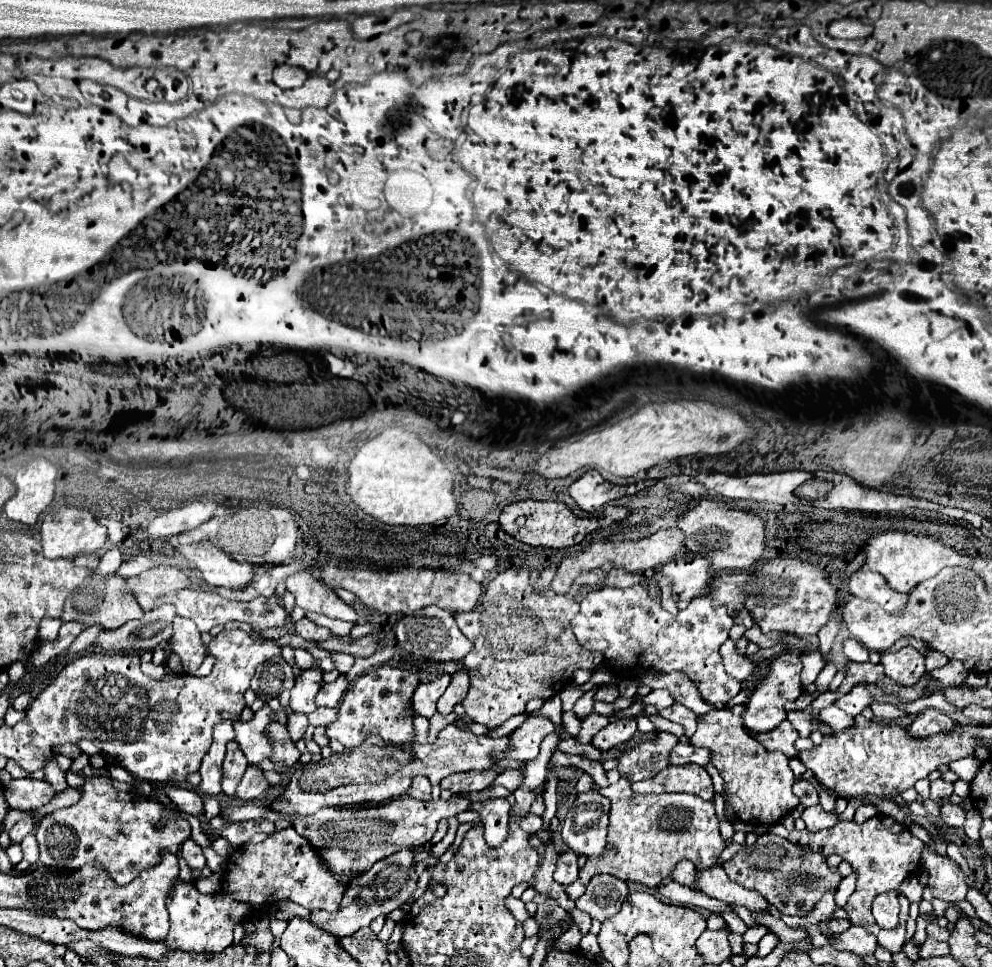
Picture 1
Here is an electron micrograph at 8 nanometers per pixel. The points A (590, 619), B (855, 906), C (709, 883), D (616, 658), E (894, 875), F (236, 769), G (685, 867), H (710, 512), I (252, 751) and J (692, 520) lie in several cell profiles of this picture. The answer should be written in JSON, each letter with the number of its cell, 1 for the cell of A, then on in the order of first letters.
{"A":1,"B":2,"C":3,"D":1,"E":2,"F":4,"G":5,"H":6,"I":7,"J":6}

